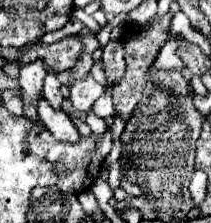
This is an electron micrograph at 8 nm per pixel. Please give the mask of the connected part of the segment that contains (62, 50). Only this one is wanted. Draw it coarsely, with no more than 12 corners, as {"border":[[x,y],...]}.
{"border":[[77,38],[21,50],[17,64],[41,58],[47,72],[73,68],[83,44]]}

